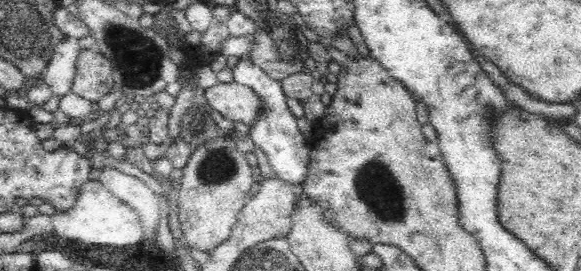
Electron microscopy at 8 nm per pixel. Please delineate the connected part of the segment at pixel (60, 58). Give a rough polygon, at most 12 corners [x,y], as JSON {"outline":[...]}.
{"outline":[[76,37],[63,38],[43,73],[51,91],[71,93],[81,49]]}

